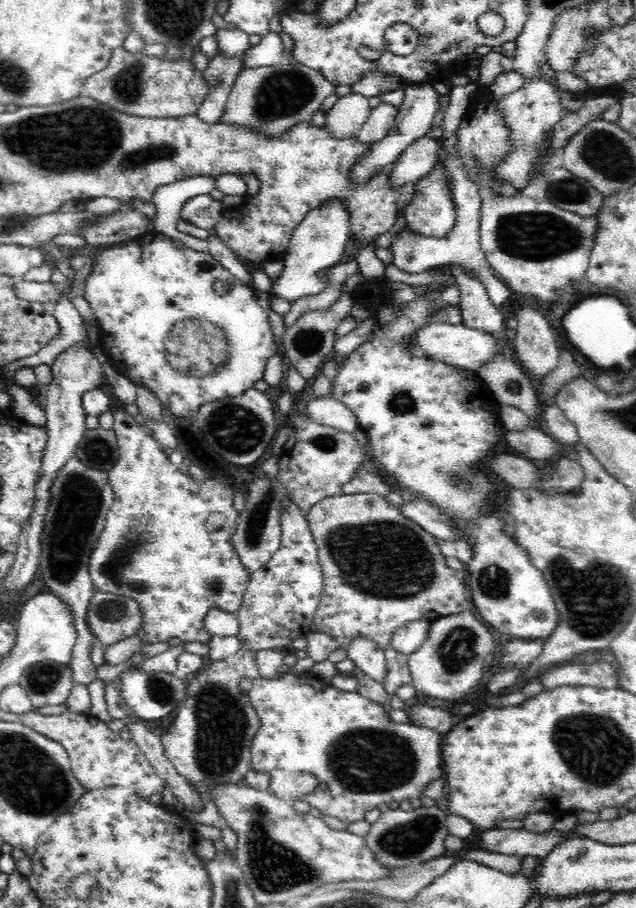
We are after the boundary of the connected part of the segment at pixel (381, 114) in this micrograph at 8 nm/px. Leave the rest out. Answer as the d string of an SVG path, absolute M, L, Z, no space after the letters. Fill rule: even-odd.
M386 102L371 109L371 114L358 132L358 141L364 145L379 142L390 132L399 109Z

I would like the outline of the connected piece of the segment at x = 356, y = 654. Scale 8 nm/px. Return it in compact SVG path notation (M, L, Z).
M358 638L347 648L348 657L358 670L361 670L372 680L385 685L386 674L388 674L387 659L385 651L380 649L376 642L368 638Z

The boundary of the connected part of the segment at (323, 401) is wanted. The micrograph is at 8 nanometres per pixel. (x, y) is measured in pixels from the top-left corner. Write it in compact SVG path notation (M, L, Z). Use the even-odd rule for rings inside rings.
M332 396L311 400L302 413L307 414L314 422L334 428L341 432L355 433L359 429L357 416L345 404Z

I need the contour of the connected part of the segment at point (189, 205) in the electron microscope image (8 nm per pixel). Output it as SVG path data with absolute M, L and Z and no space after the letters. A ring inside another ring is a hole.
M210 193L199 194L186 202L186 205L182 208L181 218L208 230L216 226L216 223L224 217L224 212L226 212L226 209L223 202L214 200Z

